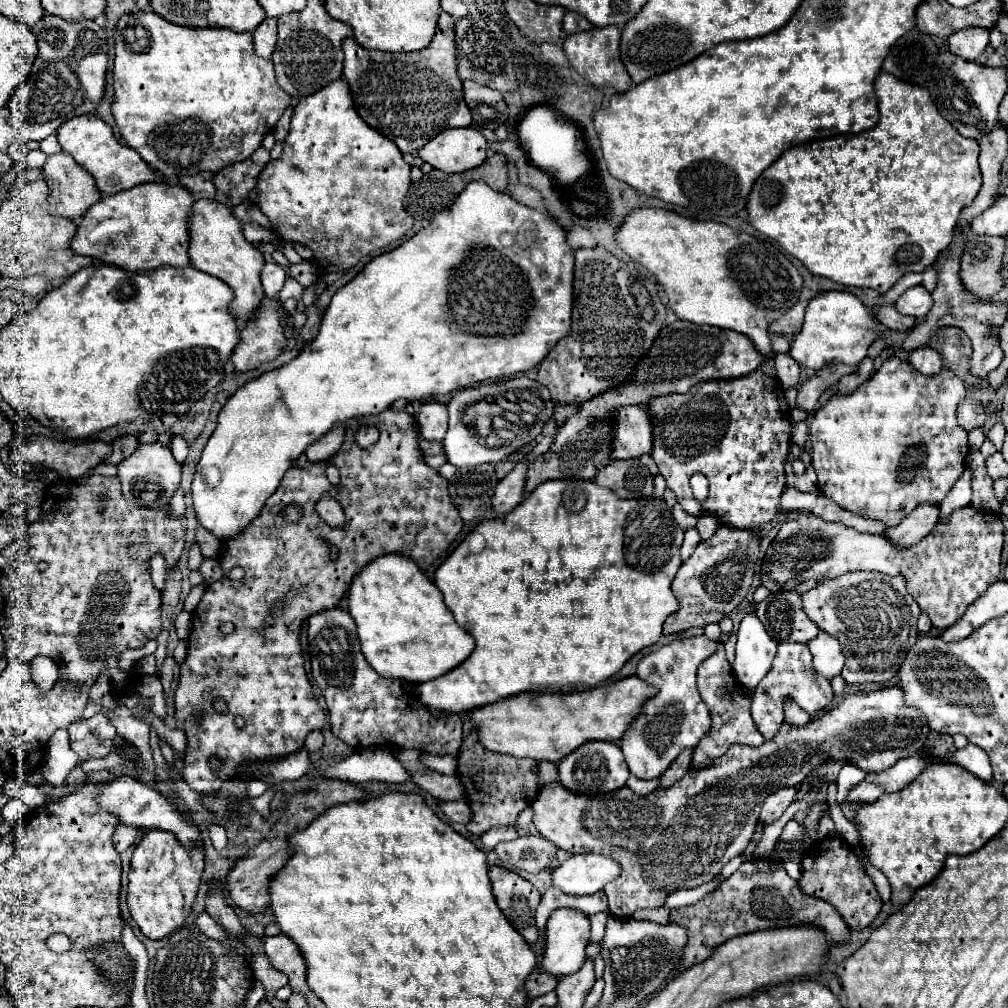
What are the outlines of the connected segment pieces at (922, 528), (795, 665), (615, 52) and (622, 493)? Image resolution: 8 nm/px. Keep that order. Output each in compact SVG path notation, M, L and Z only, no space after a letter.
M924 502L912 514L908 514L898 526L886 530L886 538L896 546L912 546L920 542L936 526L940 516L940 506L934 502Z
M782 642L778 646L778 654L774 658L772 670L762 678L762 682L756 686L754 690L754 698L752 698L752 718L756 722L756 728L762 734L762 694L764 700L768 702L782 702L784 696L792 696L794 702L804 708L810 716L816 716L816 712L824 710L826 706L830 706L830 702L834 698L834 692L831 683L826 678L818 676L814 666L812 666L812 656L806 644L798 644L798 642Z
M606 26L606 28L594 28L588 32L580 32L580 34L572 34L564 40L564 52L572 64L572 68L586 78L590 84L594 84L596 88L604 88L610 86L616 92L626 92L634 86L632 78L628 76L622 60L620 60L620 28L616 26Z
M612 460L594 478L596 484L614 490L620 498L652 496L654 476L640 460Z

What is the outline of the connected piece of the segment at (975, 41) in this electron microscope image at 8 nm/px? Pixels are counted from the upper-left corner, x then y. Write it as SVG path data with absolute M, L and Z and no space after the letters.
M966 28L948 38L948 50L966 62L976 62L988 46L986 28Z

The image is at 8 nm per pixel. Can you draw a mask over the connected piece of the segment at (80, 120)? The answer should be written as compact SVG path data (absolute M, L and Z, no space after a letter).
M94 114L76 116L64 122L58 130L58 142L66 154L70 154L82 168L86 168L96 178L96 186L102 194L116 194L154 180L154 172L140 158L140 154L136 150L130 150L126 144L120 144L112 128Z

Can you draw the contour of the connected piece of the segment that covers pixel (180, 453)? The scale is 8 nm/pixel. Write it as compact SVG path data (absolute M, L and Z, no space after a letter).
M174 436L170 448L172 448L174 458L176 458L180 464L184 464L184 462L186 462L186 456L188 456L188 444L186 444L186 440L180 438L180 436Z

